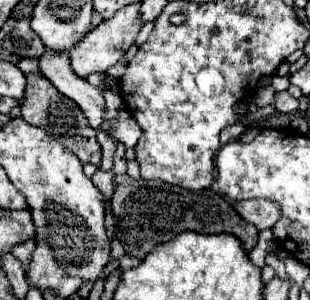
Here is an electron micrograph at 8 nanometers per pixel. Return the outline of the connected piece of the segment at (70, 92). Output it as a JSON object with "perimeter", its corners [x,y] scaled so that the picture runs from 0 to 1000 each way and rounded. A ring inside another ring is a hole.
{"perimeter":[[[161,160],[142,167],[142,180],[123,193],[123,220],[135,253],[148,253],[174,293],[187,293],[213,327],[239,333],[252,347],[252,360],[265,367],[265,380],[277,387],[284,413],[303,433],[323,433],[329,407],[335,407],[335,320],[329,307],[342,293],[329,287],[297,287],[265,260],[245,260],[245,247],[226,233],[226,200],[219,180],[200,173],[174,173]]]}

